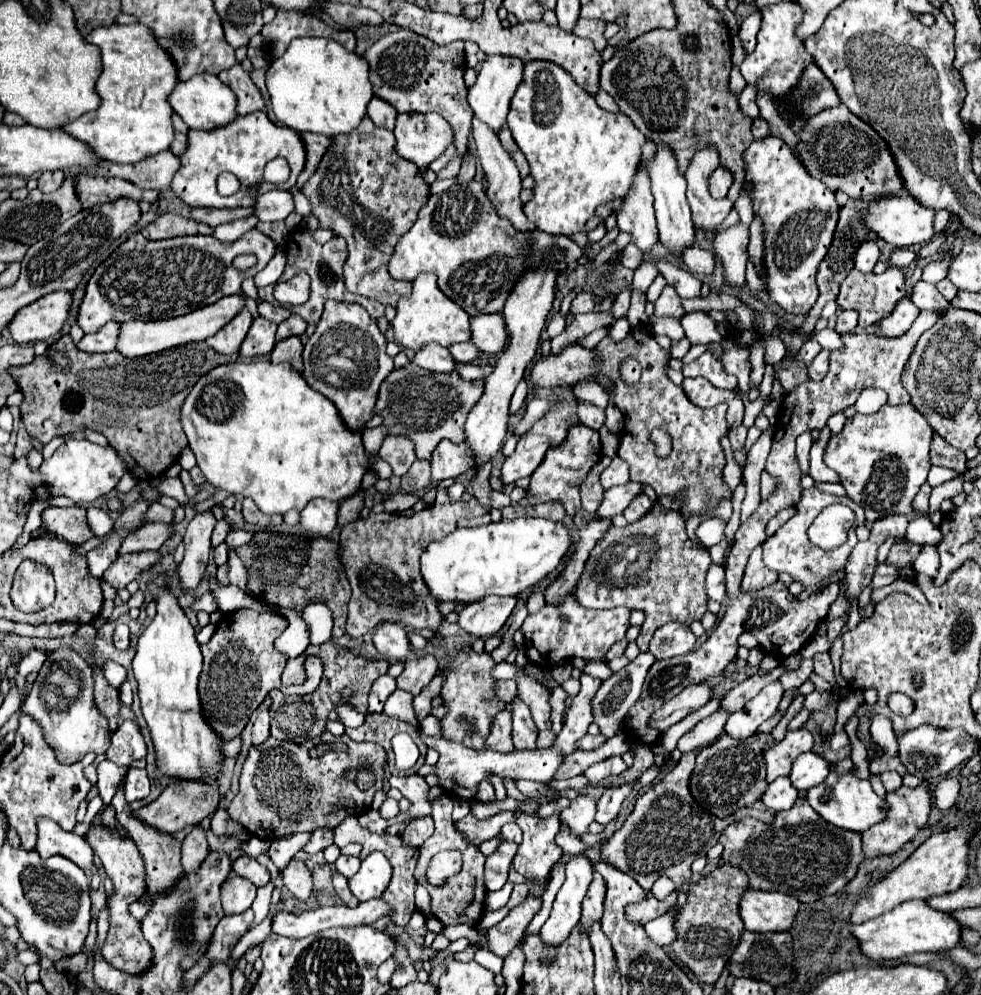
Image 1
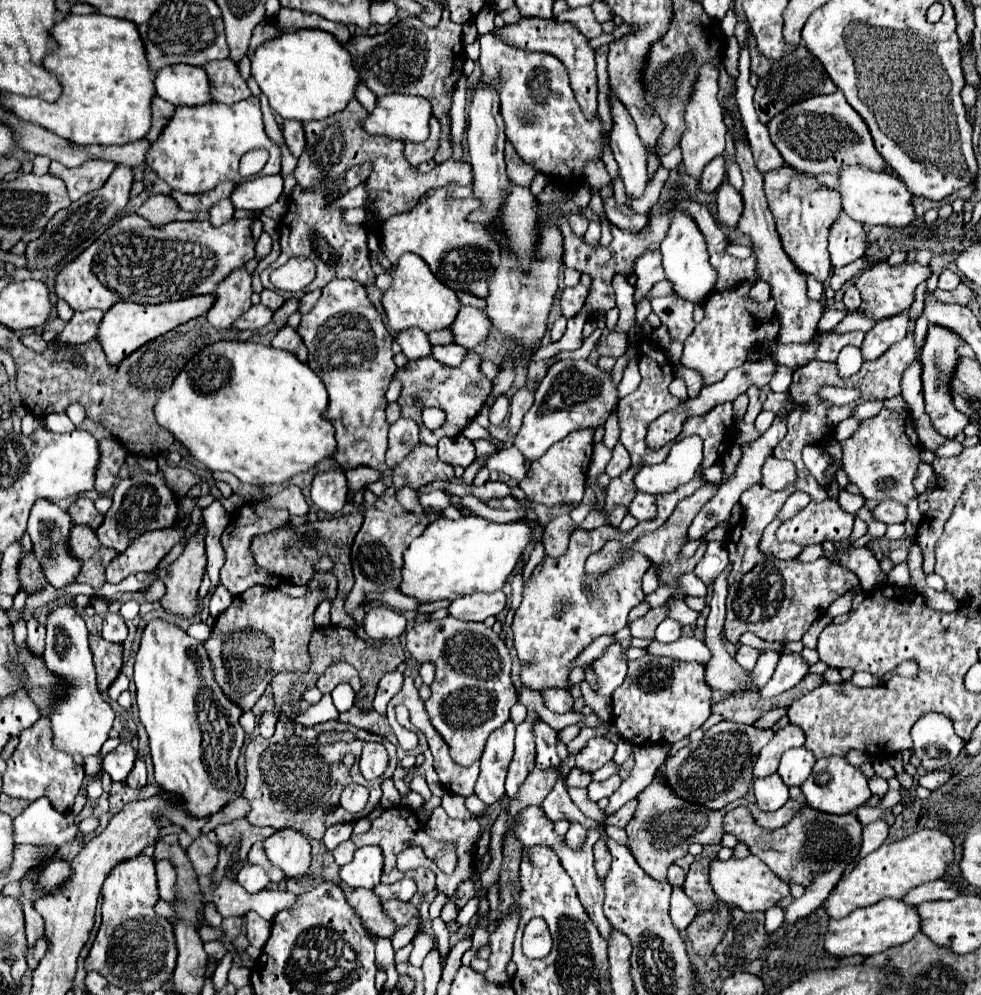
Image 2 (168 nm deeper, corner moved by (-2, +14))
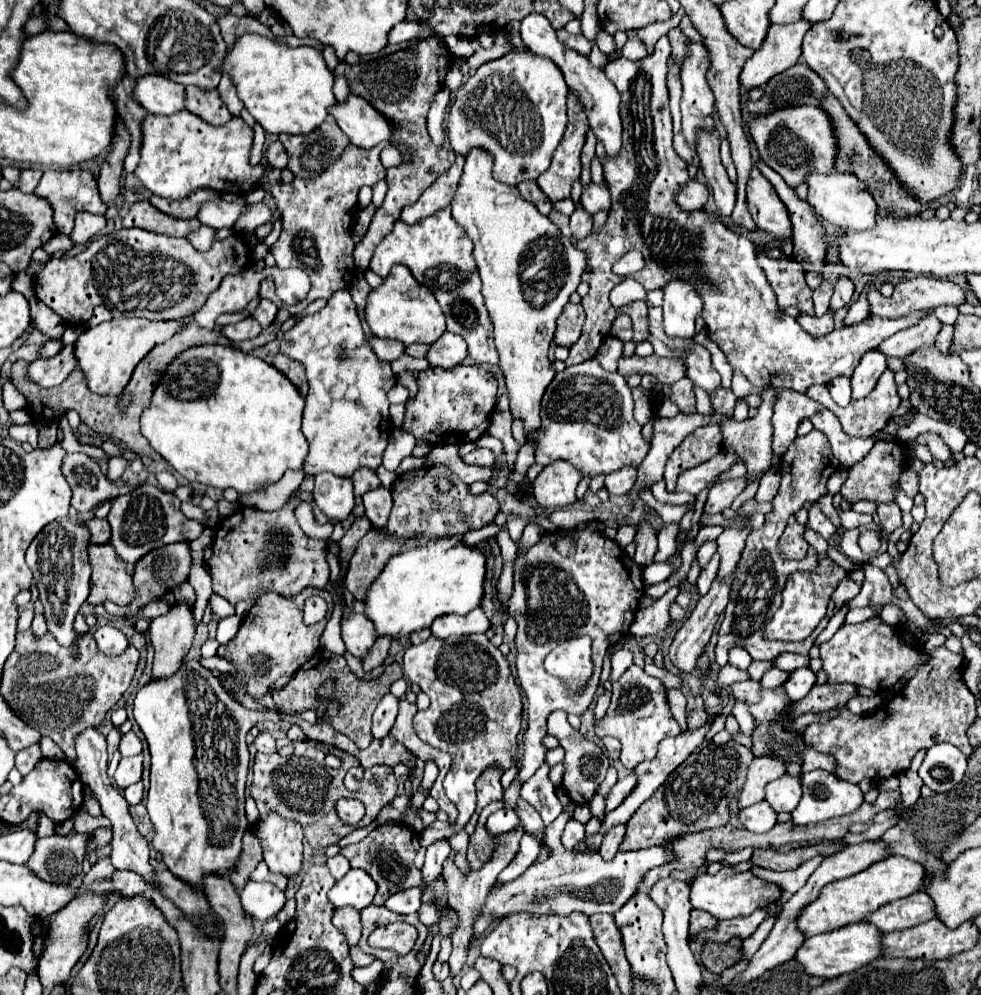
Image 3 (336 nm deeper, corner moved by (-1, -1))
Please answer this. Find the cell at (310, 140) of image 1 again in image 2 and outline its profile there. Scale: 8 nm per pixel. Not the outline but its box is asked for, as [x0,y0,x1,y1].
[283,120,305,158]

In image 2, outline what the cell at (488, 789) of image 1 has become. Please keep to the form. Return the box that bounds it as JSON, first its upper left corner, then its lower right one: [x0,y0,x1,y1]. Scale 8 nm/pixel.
[475,720,515,804]

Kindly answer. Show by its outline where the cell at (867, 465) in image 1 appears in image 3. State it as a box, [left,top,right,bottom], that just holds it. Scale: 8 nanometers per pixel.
[840,441,910,503]

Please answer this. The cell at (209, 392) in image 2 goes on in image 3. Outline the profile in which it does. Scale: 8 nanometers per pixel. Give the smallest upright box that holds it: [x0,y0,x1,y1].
[140,345,308,495]

